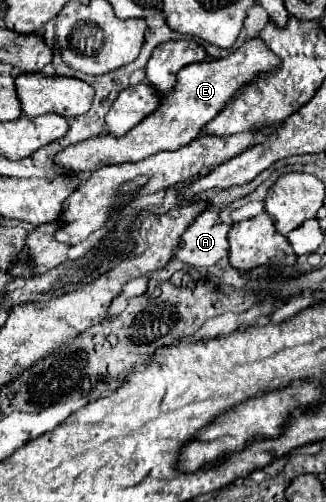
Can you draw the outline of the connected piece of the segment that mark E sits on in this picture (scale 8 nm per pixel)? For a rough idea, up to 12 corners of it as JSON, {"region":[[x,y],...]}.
{"region":[[262,40],[178,72],[160,108],[124,136],[66,146],[72,172],[140,162],[198,138],[280,60]]}

